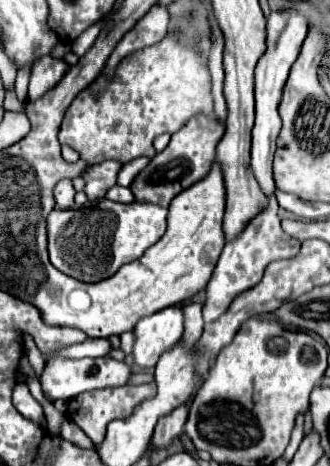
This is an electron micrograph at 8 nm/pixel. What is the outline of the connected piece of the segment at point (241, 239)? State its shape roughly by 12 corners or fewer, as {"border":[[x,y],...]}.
{"border":[[275,197],[225,243],[203,307],[215,321],[261,269],[299,253],[281,229]]}

